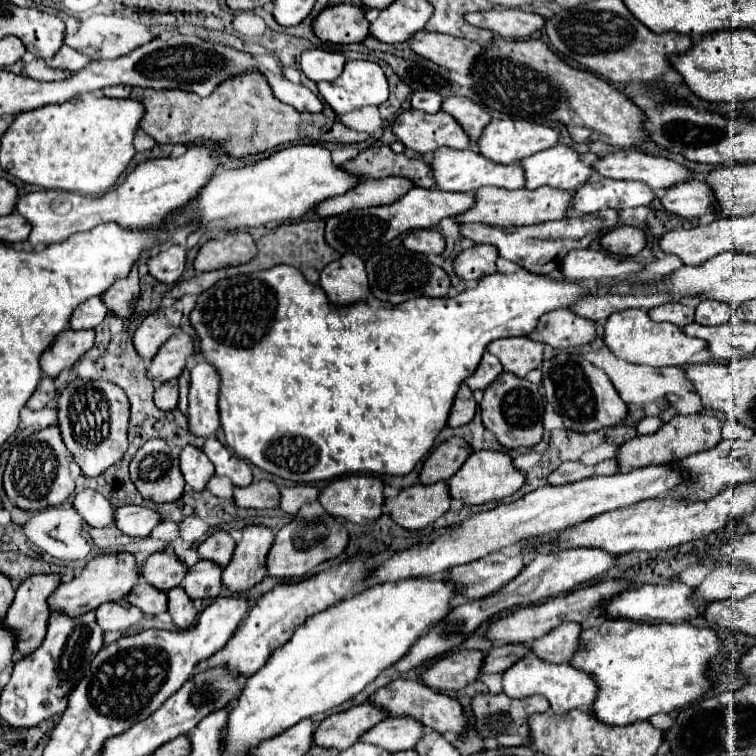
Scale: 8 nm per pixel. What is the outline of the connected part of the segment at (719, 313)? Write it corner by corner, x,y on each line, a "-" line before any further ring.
702,300
696,306
696,322
704,324
704,326
716,326
716,324
724,324
726,320
732,318
734,308
726,302
718,302
718,300

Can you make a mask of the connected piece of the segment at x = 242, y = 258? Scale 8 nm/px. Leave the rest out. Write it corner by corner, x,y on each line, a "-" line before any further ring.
234,234
234,236
224,236
222,240
212,238
208,240
196,260
194,260
194,270
196,272
210,272
210,270
220,270
228,268
234,264
246,264
258,254
254,238
250,234

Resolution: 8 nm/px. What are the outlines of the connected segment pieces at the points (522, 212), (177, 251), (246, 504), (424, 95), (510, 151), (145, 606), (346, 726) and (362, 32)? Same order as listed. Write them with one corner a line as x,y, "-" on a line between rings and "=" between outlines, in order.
542,186
538,190
506,190
506,188
478,188
474,192
474,206
468,212
462,212
460,216
454,216
456,222
466,224
466,222
484,222
490,226
530,226
530,224
540,224
546,220
562,220
566,216
566,208
572,202
572,194
566,190
556,190
550,186
=
170,246
168,250
148,260
150,274
162,284
176,284
186,266
186,250
182,246
=
260,480
244,488
234,488
234,502
240,508
276,508
280,492
274,482
=
422,90
422,92
412,94
412,108
416,108
416,110
436,114
436,112
440,112
440,104
442,104
442,96
432,90
=
492,120
482,130
482,138
478,138
478,148
482,156
498,164
510,164
510,162
520,162
522,158
532,156
540,150
556,146
558,138
560,138
560,128
550,128
550,126
528,122
528,120
=
138,580
136,586
128,592
126,600
140,608
144,614
148,616
156,616
156,614
162,614
166,612
166,604
168,604
168,598
164,592
158,592
152,584
146,584
144,580
=
360,704
346,712
334,714
318,724
314,740
322,748
346,750
356,744
360,736
376,726
382,718
388,718
388,712
384,708
378,708
374,704
=
338,4
324,8
314,20
314,34
320,40
334,44
352,44
364,42
370,24
366,20
366,12
360,6

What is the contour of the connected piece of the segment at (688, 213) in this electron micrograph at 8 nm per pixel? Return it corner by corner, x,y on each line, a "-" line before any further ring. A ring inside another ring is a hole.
694,178
666,188
660,202
668,212
682,218
700,218
714,212
714,196
710,186

